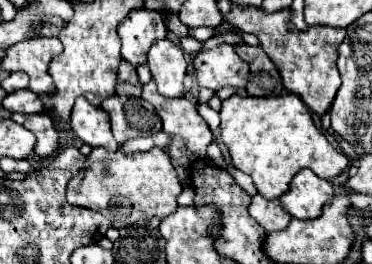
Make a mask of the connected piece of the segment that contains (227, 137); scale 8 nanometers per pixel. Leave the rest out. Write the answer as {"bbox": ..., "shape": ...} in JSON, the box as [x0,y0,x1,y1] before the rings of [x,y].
{"bbox":[220,95,348,199],"shape":[[[232,95],[222,101],[220,137],[226,143],[236,169],[248,173],[264,199],[276,199],[288,191],[288,183],[302,167],[310,167],[318,177],[332,179],[340,175],[348,157],[338,151],[314,125],[304,101],[294,95],[280,97],[240,97]]]}

